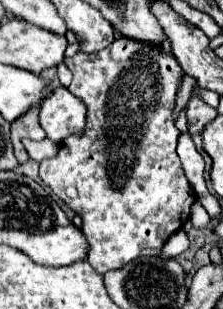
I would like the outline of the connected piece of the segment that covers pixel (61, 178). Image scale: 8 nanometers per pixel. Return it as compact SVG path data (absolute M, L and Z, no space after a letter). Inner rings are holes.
M131 37L115 39L109 47L97 53L77 53L73 57L65 57L65 65L73 73L69 91L87 105L87 125L83 137L63 141L59 153L41 163L39 177L71 211L83 219L81 231L89 245L87 261L103 275L111 269L121 269L137 257L159 255L165 241L187 221L189 209L197 201L197 195L175 153L181 131L175 127L173 111L183 69L161 45L135 41ZM109 141L113 141L113 183L107 159Z

